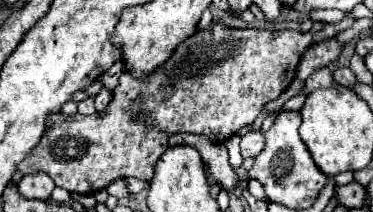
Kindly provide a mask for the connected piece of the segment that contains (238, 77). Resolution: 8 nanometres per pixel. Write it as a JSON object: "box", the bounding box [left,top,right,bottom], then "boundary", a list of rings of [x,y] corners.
{"box":[18,16,354,194],"boundary":[[[352,16],[336,24],[314,22],[310,32],[298,30],[282,30],[282,32],[268,32],[268,30],[254,30],[254,28],[230,28],[222,22],[212,20],[212,24],[204,30],[196,30],[192,38],[186,38],[176,50],[172,58],[164,66],[158,66],[152,74],[144,78],[132,78],[132,74],[124,72],[120,76],[118,86],[112,90],[112,100],[108,110],[96,112],[92,116],[64,116],[52,114],[48,118],[48,126],[40,144],[20,162],[18,170],[22,174],[36,174],[44,172],[56,182],[56,186],[66,188],[72,194],[94,194],[106,188],[110,182],[118,178],[140,178],[152,180],[154,166],[158,158],[168,148],[168,138],[178,132],[190,134],[204,134],[210,138],[212,144],[224,144],[232,138],[242,126],[248,126],[256,120],[262,106],[274,98],[278,98],[294,80],[296,66],[300,56],[316,42],[334,38],[340,30],[346,30],[354,24]]]}

